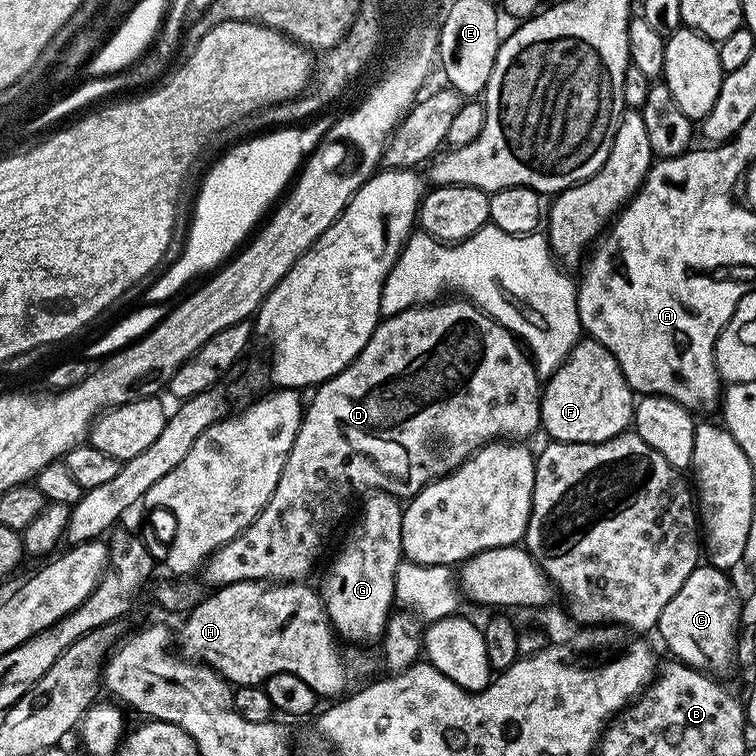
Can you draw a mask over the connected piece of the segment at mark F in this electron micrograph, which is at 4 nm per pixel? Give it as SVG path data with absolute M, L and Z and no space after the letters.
M581 338L570 354L558 366L554 375L547 377L540 397L540 422L553 441L562 444L597 444L615 436L625 435L634 420L634 393L626 382L614 354L597 340Z

